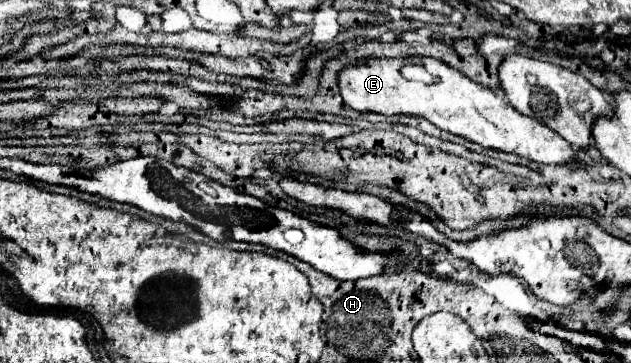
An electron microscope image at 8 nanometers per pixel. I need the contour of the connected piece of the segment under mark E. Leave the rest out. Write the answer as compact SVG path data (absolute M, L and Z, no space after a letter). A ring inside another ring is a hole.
M436 58L360 60L340 72L340 94L344 102L358 112L420 116L482 148L512 152L532 162L564 166L576 160L576 150L546 124L520 114L502 94L478 82L470 82L470 78Z

